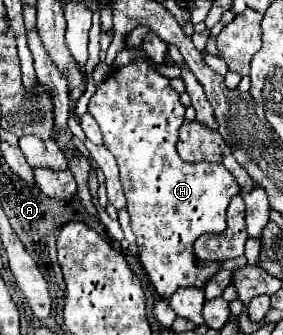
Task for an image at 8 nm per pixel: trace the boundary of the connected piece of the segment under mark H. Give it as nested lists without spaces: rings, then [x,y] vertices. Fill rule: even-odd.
[[[140,57],[126,67],[112,71],[112,75],[98,85],[96,95],[88,103],[88,113],[100,125],[104,147],[116,157],[120,167],[126,211],[130,215],[130,227],[138,245],[138,259],[150,279],[150,285],[162,299],[172,297],[182,287],[204,289],[204,285],[218,273],[220,261],[202,263],[196,259],[194,241],[204,233],[222,235],[226,231],[226,209],[230,199],[238,193],[236,179],[222,165],[206,161],[184,163],[176,153],[174,141],[178,141],[178,129],[184,123],[184,111],[186,109],[180,103],[180,95],[170,87],[170,81],[162,77],[150,61]]]

